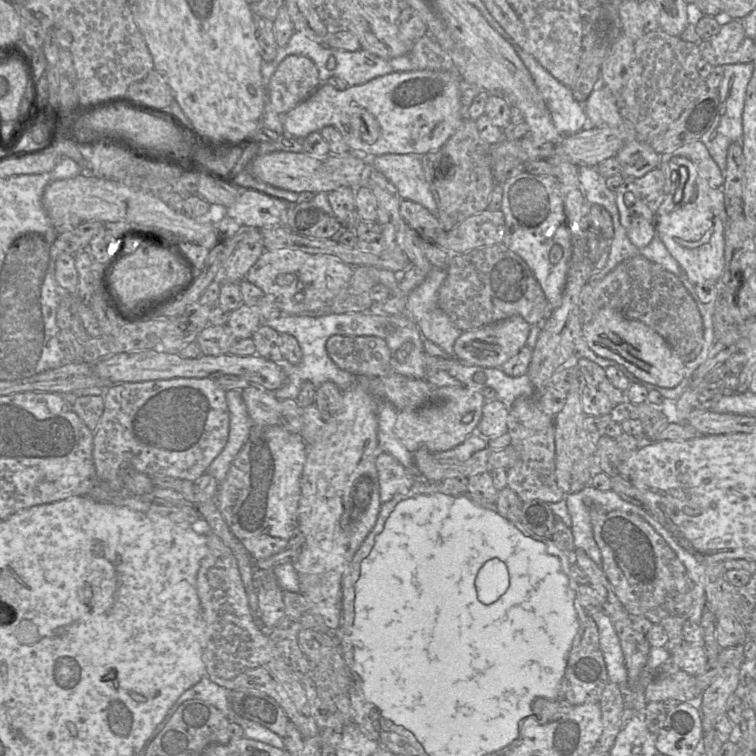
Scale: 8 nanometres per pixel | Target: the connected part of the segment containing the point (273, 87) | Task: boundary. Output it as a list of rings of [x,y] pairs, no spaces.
[[[287,56],[278,65],[268,85],[273,109],[285,115],[305,101],[320,84],[319,71],[310,58]]]

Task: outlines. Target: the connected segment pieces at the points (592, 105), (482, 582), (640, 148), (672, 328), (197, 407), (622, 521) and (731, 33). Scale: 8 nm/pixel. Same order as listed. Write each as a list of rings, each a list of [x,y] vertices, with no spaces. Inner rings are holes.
[[[605,84],[594,89],[583,105],[594,127],[617,127],[624,120],[618,110],[614,94]]]
[[[496,558],[485,562],[477,573],[475,587],[481,603],[491,604],[497,601],[509,587],[506,564]]]
[[[631,140],[618,151],[616,159],[621,165],[622,175],[640,178],[660,166],[660,154],[648,143]]]
[[[643,256],[625,259],[603,279],[588,281],[580,293],[578,306],[582,327],[599,309],[608,307],[650,326],[667,341],[684,363],[694,360],[701,352],[704,326],[695,300],[677,276]]]
[[[172,378],[115,383],[103,395],[104,410],[93,432],[92,458],[99,482],[114,492],[125,492],[122,472],[133,468],[148,476],[166,475],[195,481],[223,450],[229,433],[226,391],[211,378]]]
[[[589,507],[595,541],[602,556],[604,571],[612,589],[629,615],[644,616],[653,624],[661,625],[668,636],[669,653],[684,642],[683,625],[690,618],[693,607],[693,582],[683,563],[665,540],[642,517],[631,512],[603,512],[601,507]]]
[[[723,19],[719,33],[708,40],[703,40],[698,46],[699,51],[702,58],[713,66],[740,63],[739,47],[745,37],[741,19],[731,21]]]

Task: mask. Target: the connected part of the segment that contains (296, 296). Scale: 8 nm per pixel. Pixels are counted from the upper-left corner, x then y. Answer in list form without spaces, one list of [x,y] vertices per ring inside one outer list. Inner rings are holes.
[[[291,249],[265,250],[249,269],[245,280],[259,287],[264,297],[276,304],[283,314],[300,315],[318,311],[331,302],[348,286],[353,269],[332,255],[309,254]],[[280,274],[292,274],[294,279],[290,285],[280,286],[276,280]]]

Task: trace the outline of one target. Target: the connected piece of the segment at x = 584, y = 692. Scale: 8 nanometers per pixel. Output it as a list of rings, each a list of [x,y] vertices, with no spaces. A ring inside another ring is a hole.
[[[577,605],[577,616],[579,630],[567,657],[567,665],[560,684],[559,696],[573,706],[588,703],[599,704],[603,690],[610,680],[600,649],[598,629],[590,614],[579,605]]]

